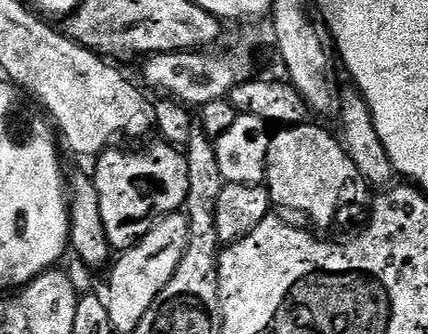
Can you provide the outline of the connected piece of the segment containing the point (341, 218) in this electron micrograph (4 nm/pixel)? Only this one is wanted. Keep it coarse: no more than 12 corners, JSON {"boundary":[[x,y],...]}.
{"boundary":[[281,126],[264,178],[277,208],[363,224],[374,191],[343,142]]}

